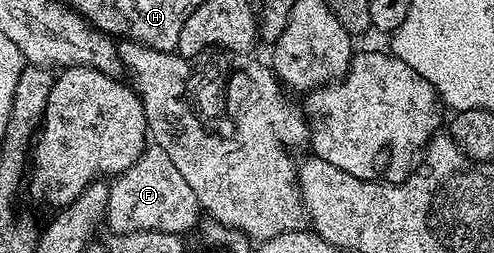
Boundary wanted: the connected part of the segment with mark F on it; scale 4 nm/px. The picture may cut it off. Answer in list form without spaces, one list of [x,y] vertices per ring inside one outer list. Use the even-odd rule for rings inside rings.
[[[151,144],[131,169],[125,169],[113,178],[104,221],[114,228],[111,230],[115,234],[154,231],[186,235],[194,224],[199,224],[198,217],[200,210],[192,187],[188,187],[188,182],[181,177],[180,171],[176,171],[172,159],[164,155],[162,148]]]

